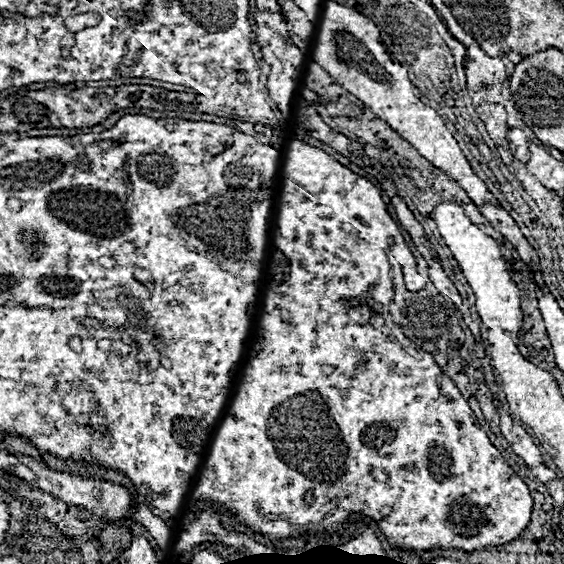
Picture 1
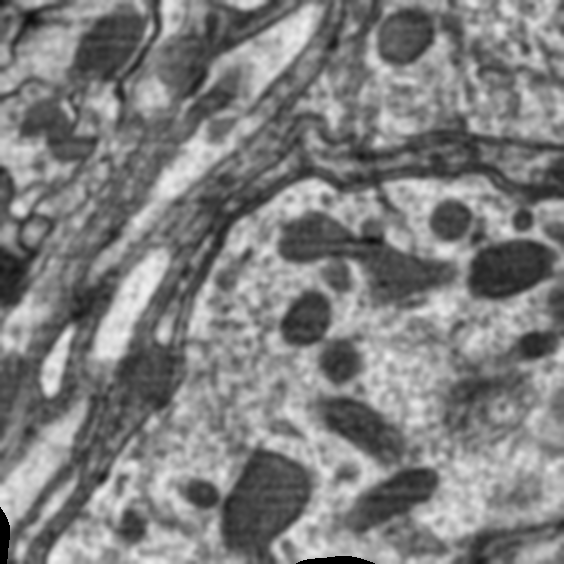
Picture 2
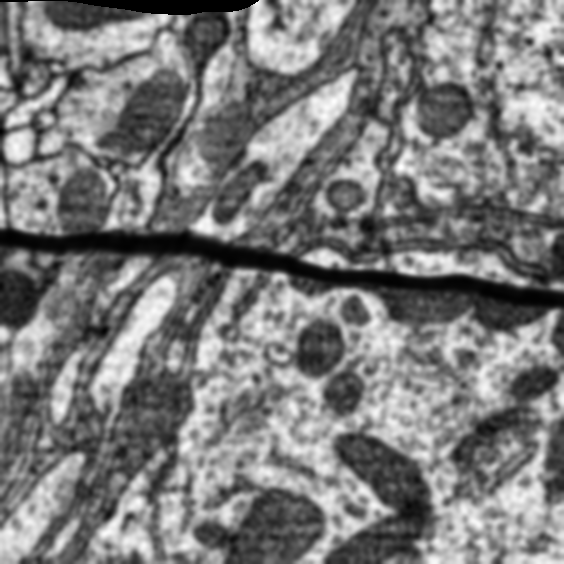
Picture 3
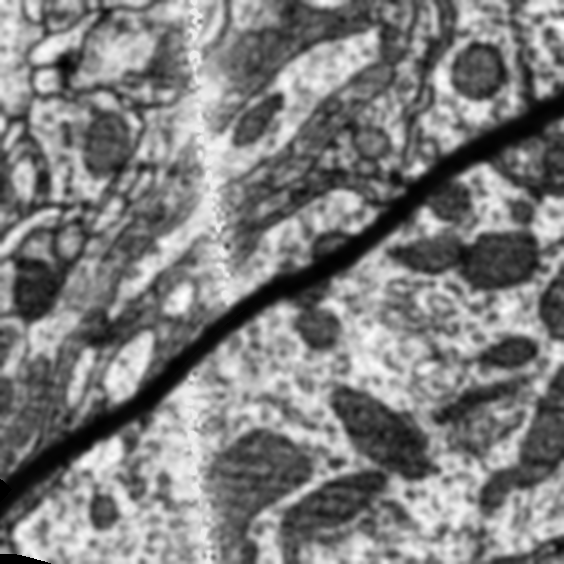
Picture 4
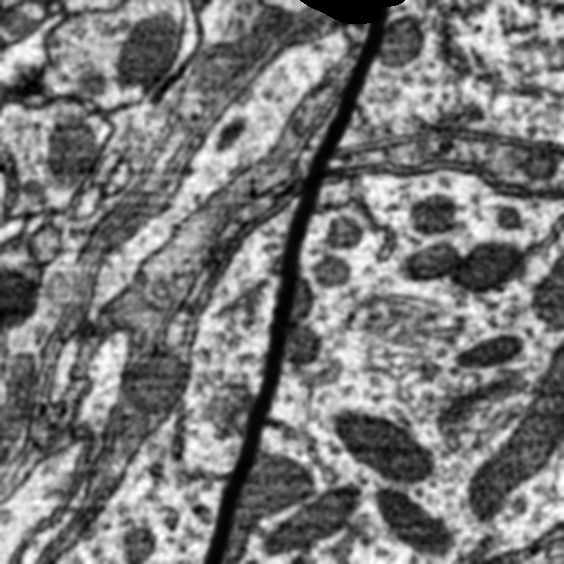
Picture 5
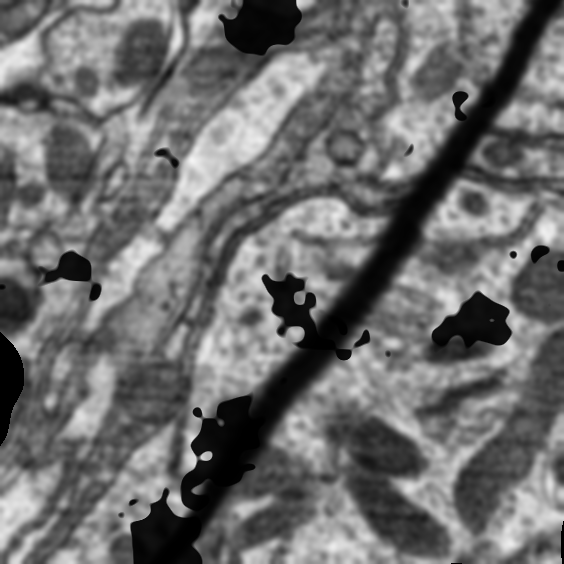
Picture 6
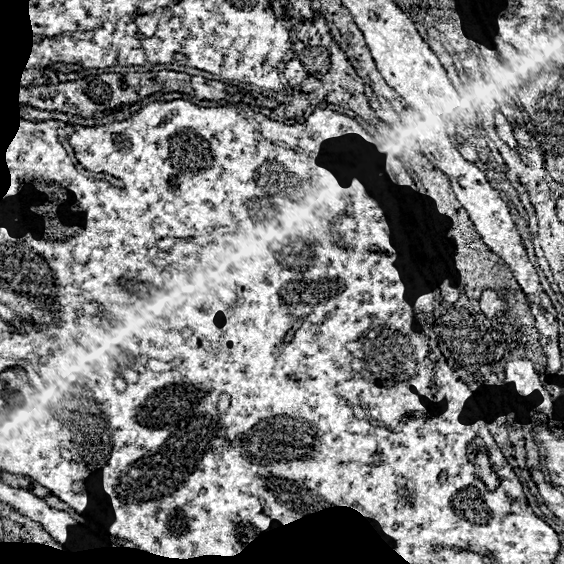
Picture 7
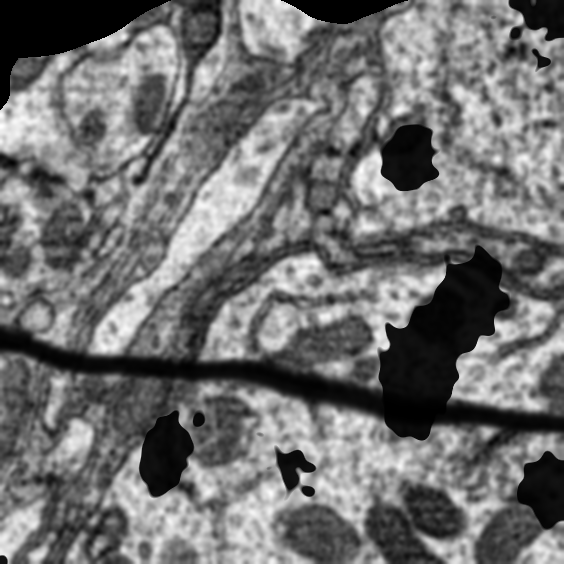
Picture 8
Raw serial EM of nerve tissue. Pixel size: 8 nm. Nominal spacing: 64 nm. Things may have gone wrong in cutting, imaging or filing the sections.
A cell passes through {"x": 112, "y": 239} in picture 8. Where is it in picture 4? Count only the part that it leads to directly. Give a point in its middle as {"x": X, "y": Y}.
{"x": 145, "y": 178}

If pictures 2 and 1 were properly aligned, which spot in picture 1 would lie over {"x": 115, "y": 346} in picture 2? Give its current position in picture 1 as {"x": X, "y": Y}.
{"x": 499, "y": 316}

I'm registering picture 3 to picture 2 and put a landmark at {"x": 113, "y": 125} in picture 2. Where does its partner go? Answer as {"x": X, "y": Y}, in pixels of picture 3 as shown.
{"x": 152, "y": 199}

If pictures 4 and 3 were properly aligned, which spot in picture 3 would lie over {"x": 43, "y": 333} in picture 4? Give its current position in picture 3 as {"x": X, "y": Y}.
{"x": 27, "y": 346}

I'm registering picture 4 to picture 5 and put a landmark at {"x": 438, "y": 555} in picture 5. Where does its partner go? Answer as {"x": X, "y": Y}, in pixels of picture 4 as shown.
{"x": 436, "y": 562}

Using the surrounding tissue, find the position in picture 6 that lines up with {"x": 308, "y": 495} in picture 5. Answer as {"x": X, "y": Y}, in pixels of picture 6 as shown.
{"x": 284, "y": 481}

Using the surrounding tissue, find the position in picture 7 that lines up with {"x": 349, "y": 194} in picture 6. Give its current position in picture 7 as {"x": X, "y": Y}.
{"x": 308, "y": 106}

